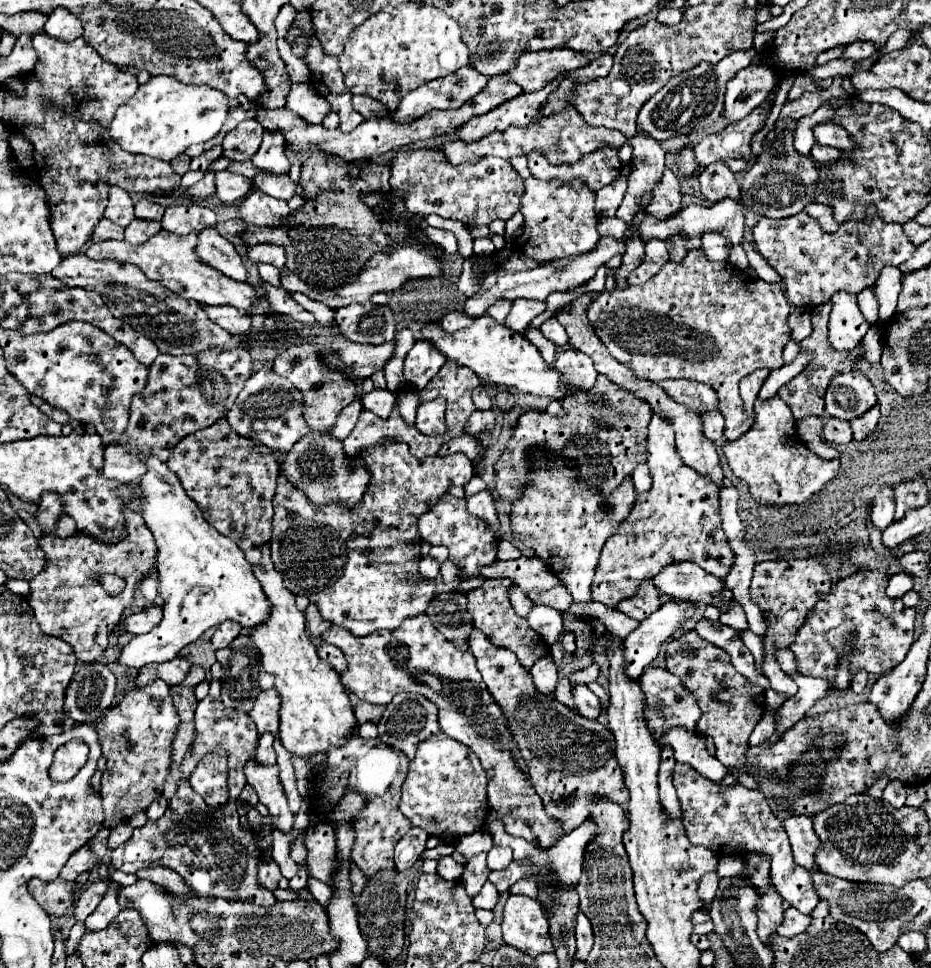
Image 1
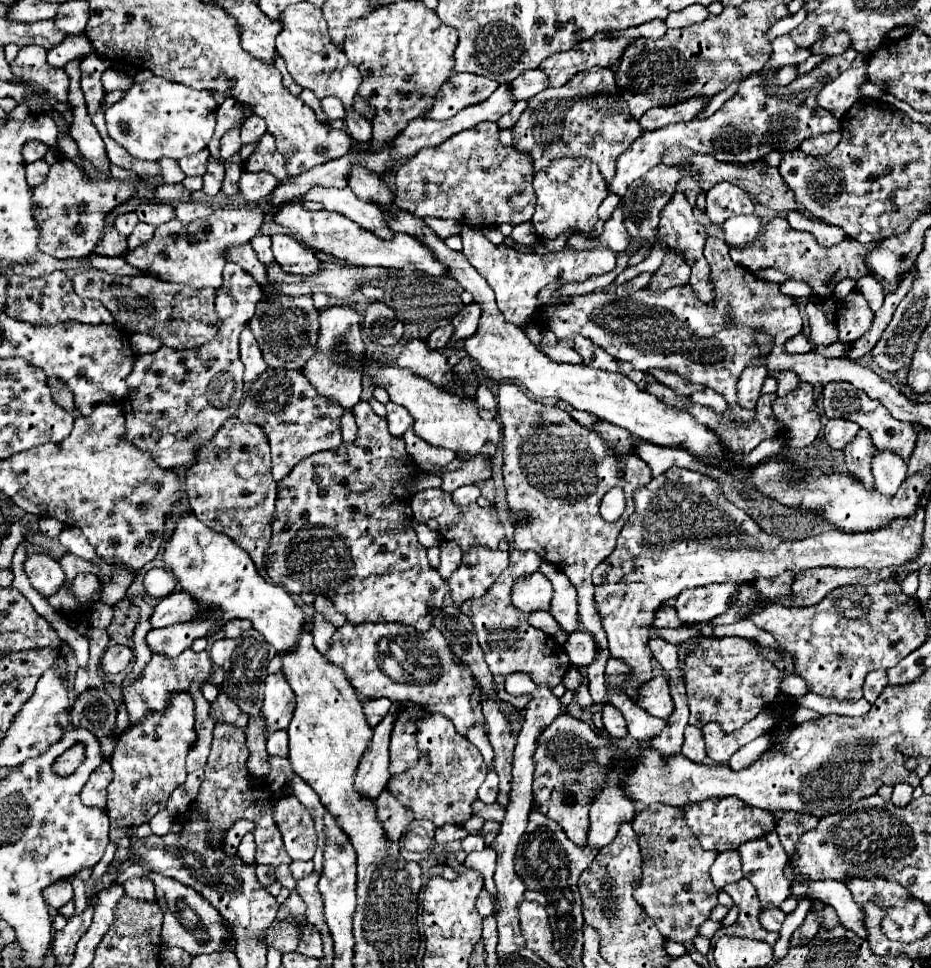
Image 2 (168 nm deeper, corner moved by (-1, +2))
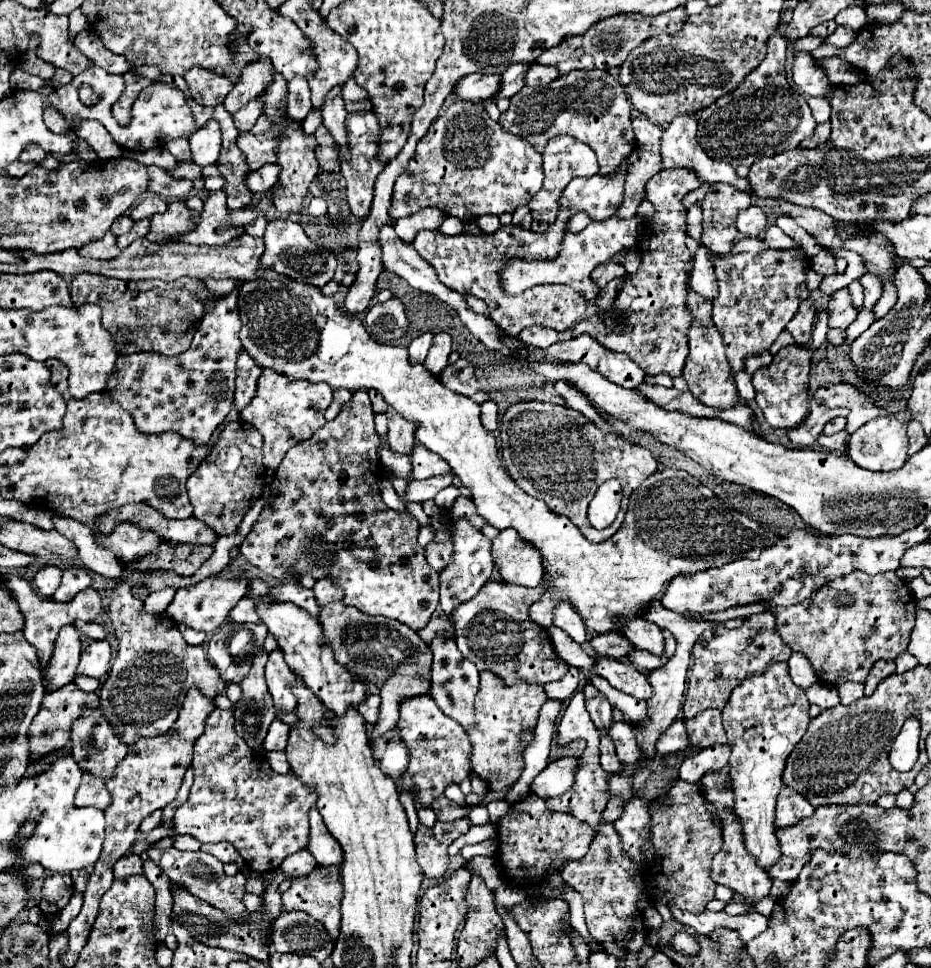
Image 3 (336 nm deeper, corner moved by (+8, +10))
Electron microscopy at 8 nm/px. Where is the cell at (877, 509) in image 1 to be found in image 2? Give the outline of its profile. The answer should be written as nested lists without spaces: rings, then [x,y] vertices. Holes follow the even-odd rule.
[[[877,450],[871,468],[875,476],[875,488],[885,496],[893,496],[901,482],[907,478],[905,460],[891,450]]]

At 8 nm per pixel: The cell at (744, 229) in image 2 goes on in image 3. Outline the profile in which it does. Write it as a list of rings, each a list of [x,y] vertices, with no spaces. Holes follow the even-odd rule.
[[[750,206],[738,214],[736,226],[742,236],[758,236],[766,228],[766,212],[758,206]]]

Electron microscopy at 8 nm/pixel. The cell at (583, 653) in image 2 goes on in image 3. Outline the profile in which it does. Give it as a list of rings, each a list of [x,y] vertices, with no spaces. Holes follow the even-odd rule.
[[[606,632],[606,634],[598,634],[594,640],[590,640],[590,644],[594,646],[594,650],[600,656],[610,656],[610,658],[624,658],[628,654],[632,654],[636,648],[632,646],[632,642],[628,642],[628,638],[624,638],[624,634],[620,632]]]

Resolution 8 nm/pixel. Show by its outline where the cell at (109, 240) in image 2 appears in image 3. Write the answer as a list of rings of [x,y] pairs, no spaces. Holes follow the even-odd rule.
[[[108,232],[104,238],[90,242],[88,246],[82,246],[78,250],[86,258],[96,258],[96,260],[112,260],[120,256],[120,248],[116,246],[116,238]]]

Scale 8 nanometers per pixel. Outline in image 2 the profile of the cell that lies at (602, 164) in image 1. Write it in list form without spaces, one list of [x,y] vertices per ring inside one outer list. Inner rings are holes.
[[[591,68],[581,74],[575,74],[561,88],[547,88],[541,94],[529,100],[527,110],[521,114],[519,122],[513,126],[513,146],[525,150],[533,158],[535,170],[545,170],[555,158],[589,158],[595,162],[609,182],[615,174],[617,158],[641,136],[641,126],[631,118],[627,104],[619,98],[619,88],[615,84],[615,76],[611,68]]]

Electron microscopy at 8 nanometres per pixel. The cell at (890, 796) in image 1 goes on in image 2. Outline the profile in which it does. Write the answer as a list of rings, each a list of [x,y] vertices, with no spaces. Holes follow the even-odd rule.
[[[897,784],[893,786],[893,798],[891,802],[897,806],[907,806],[911,802],[911,794],[913,794],[913,786],[909,784]]]

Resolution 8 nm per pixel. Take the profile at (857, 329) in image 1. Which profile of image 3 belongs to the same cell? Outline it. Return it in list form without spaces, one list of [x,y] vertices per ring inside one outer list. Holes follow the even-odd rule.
[[[842,288],[830,296],[828,316],[830,316],[828,320],[830,328],[848,328],[856,320],[858,310],[852,306],[848,288]]]

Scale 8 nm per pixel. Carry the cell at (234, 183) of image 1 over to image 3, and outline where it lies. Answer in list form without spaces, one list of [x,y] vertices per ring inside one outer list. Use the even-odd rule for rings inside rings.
[[[268,164],[260,170],[250,172],[246,176],[246,184],[252,190],[252,194],[262,194],[262,192],[268,192],[278,182],[278,176],[280,176],[280,166]]]

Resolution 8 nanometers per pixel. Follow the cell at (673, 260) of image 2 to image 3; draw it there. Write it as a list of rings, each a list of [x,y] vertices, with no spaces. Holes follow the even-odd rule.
[[[660,170],[656,178],[650,178],[646,186],[646,198],[654,206],[652,218],[642,226],[640,250],[642,262],[634,274],[628,274],[624,286],[618,290],[618,298],[612,314],[618,324],[614,328],[604,324],[604,314],[584,318],[572,328],[572,338],[580,334],[592,336],[604,348],[612,352],[628,354],[646,374],[656,376],[666,372],[676,378],[682,376],[684,360],[688,356],[688,330],[692,326],[692,316],[688,310],[688,270],[692,254],[686,246],[686,208],[682,198],[702,186],[694,170]]]

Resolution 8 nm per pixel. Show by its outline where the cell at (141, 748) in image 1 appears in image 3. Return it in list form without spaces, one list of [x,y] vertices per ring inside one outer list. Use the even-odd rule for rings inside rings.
[[[192,688],[184,700],[184,706],[180,710],[180,718],[174,724],[174,730],[166,736],[156,738],[142,738],[136,744],[128,748],[128,756],[118,764],[116,776],[108,780],[106,788],[112,794],[112,804],[106,808],[106,840],[102,854],[94,866],[92,876],[88,878],[88,886],[84,892],[84,906],[82,912],[70,922],[68,936],[70,936],[70,950],[80,952],[88,940],[92,922],[98,914],[98,904],[104,892],[112,886],[114,874],[112,866],[118,858],[122,858],[134,844],[136,832],[146,816],[150,816],[156,810],[162,810],[172,802],[180,790],[180,782],[186,774],[186,770],[192,764],[192,746],[196,738],[204,732],[204,722],[208,720],[208,714],[216,708],[214,698],[204,696],[198,688]]]

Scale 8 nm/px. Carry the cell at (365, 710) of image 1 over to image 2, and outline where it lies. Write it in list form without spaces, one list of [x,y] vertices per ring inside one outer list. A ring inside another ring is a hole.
[[[377,698],[377,700],[365,700],[363,702],[363,712],[365,712],[365,718],[367,718],[371,728],[375,728],[385,718],[391,704],[393,702],[389,702],[389,698]]]

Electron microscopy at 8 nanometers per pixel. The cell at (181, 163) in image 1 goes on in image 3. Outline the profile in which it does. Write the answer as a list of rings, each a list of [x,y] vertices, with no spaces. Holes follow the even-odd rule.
[[[176,138],[172,142],[168,142],[166,146],[170,150],[170,154],[176,158],[176,160],[190,160],[192,154],[190,154],[190,146],[188,146],[188,140],[186,138]]]

